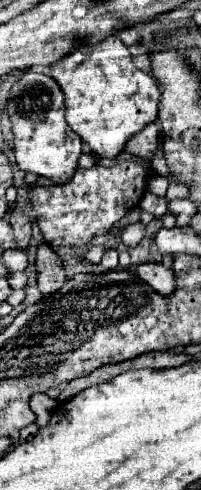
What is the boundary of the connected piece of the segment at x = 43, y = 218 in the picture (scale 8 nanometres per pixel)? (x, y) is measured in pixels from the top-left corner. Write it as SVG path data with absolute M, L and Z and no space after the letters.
M124 160L116 166L100 166L96 164L90 170L78 168L70 182L62 186L44 186L44 188L30 188L30 202L34 208L36 222L44 234L44 240L52 248L70 246L70 248L84 248L90 240L98 234L110 232L110 228L124 218L130 210L138 208L144 192L146 192L146 178L148 178L148 160L130 162Z

